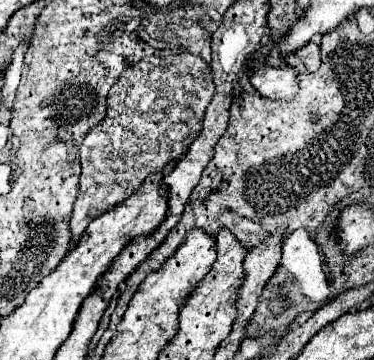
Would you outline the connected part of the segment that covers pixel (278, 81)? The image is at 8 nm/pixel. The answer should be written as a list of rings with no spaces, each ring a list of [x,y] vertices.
[[[260,54],[250,62],[252,74],[250,74],[250,82],[252,86],[270,100],[292,100],[296,96],[296,92],[300,90],[298,86],[298,72],[290,66],[282,66],[282,68],[270,68],[266,64],[262,64]]]

